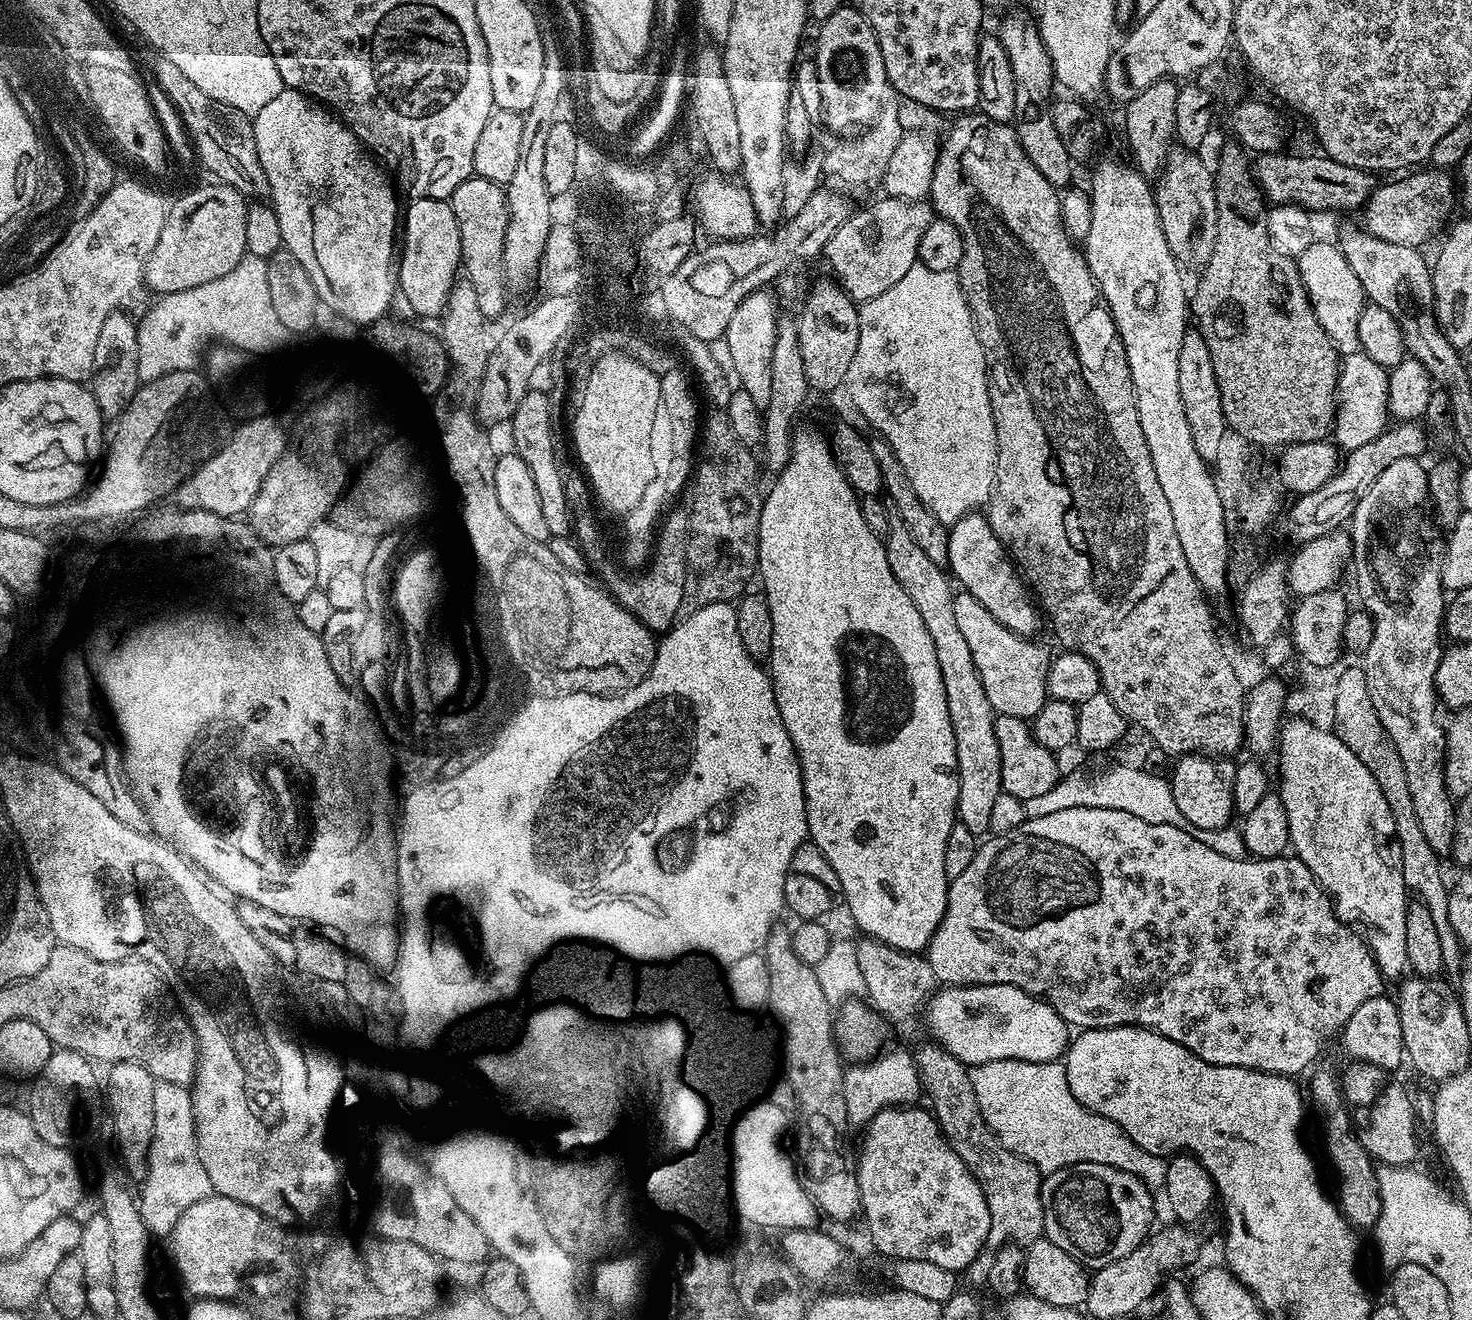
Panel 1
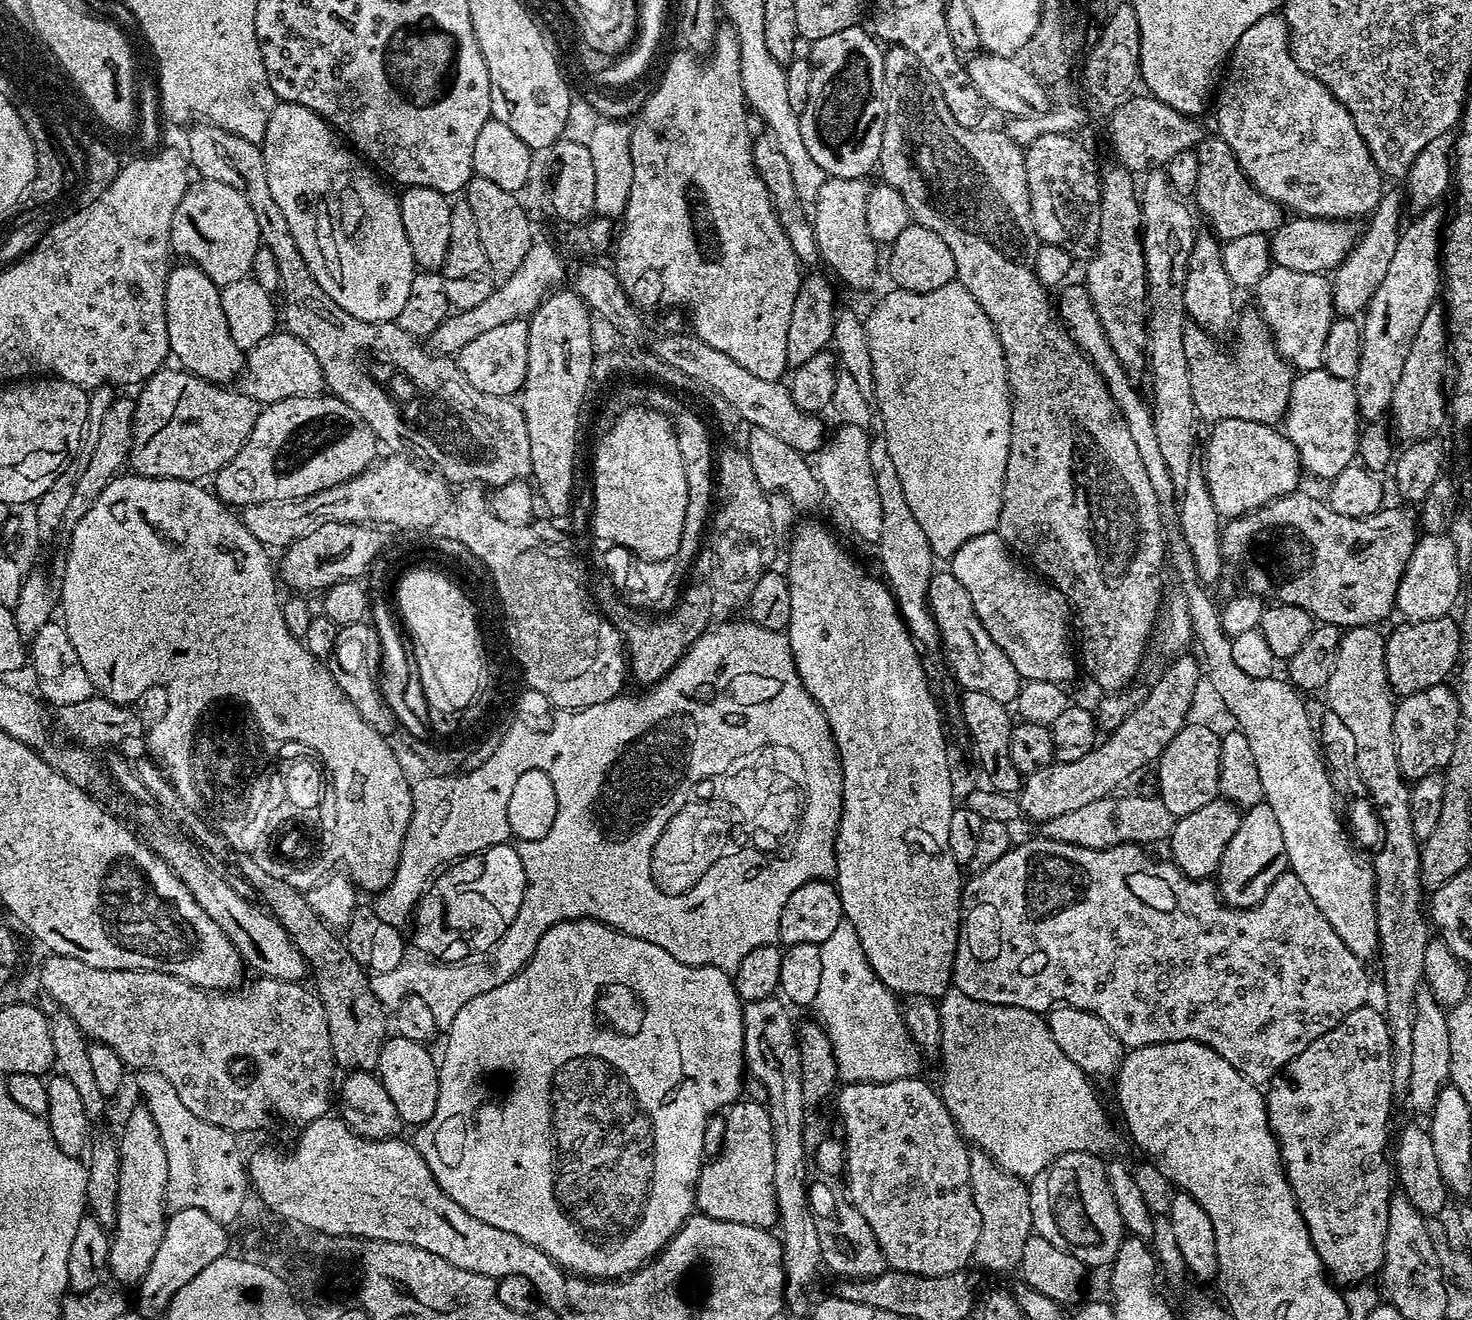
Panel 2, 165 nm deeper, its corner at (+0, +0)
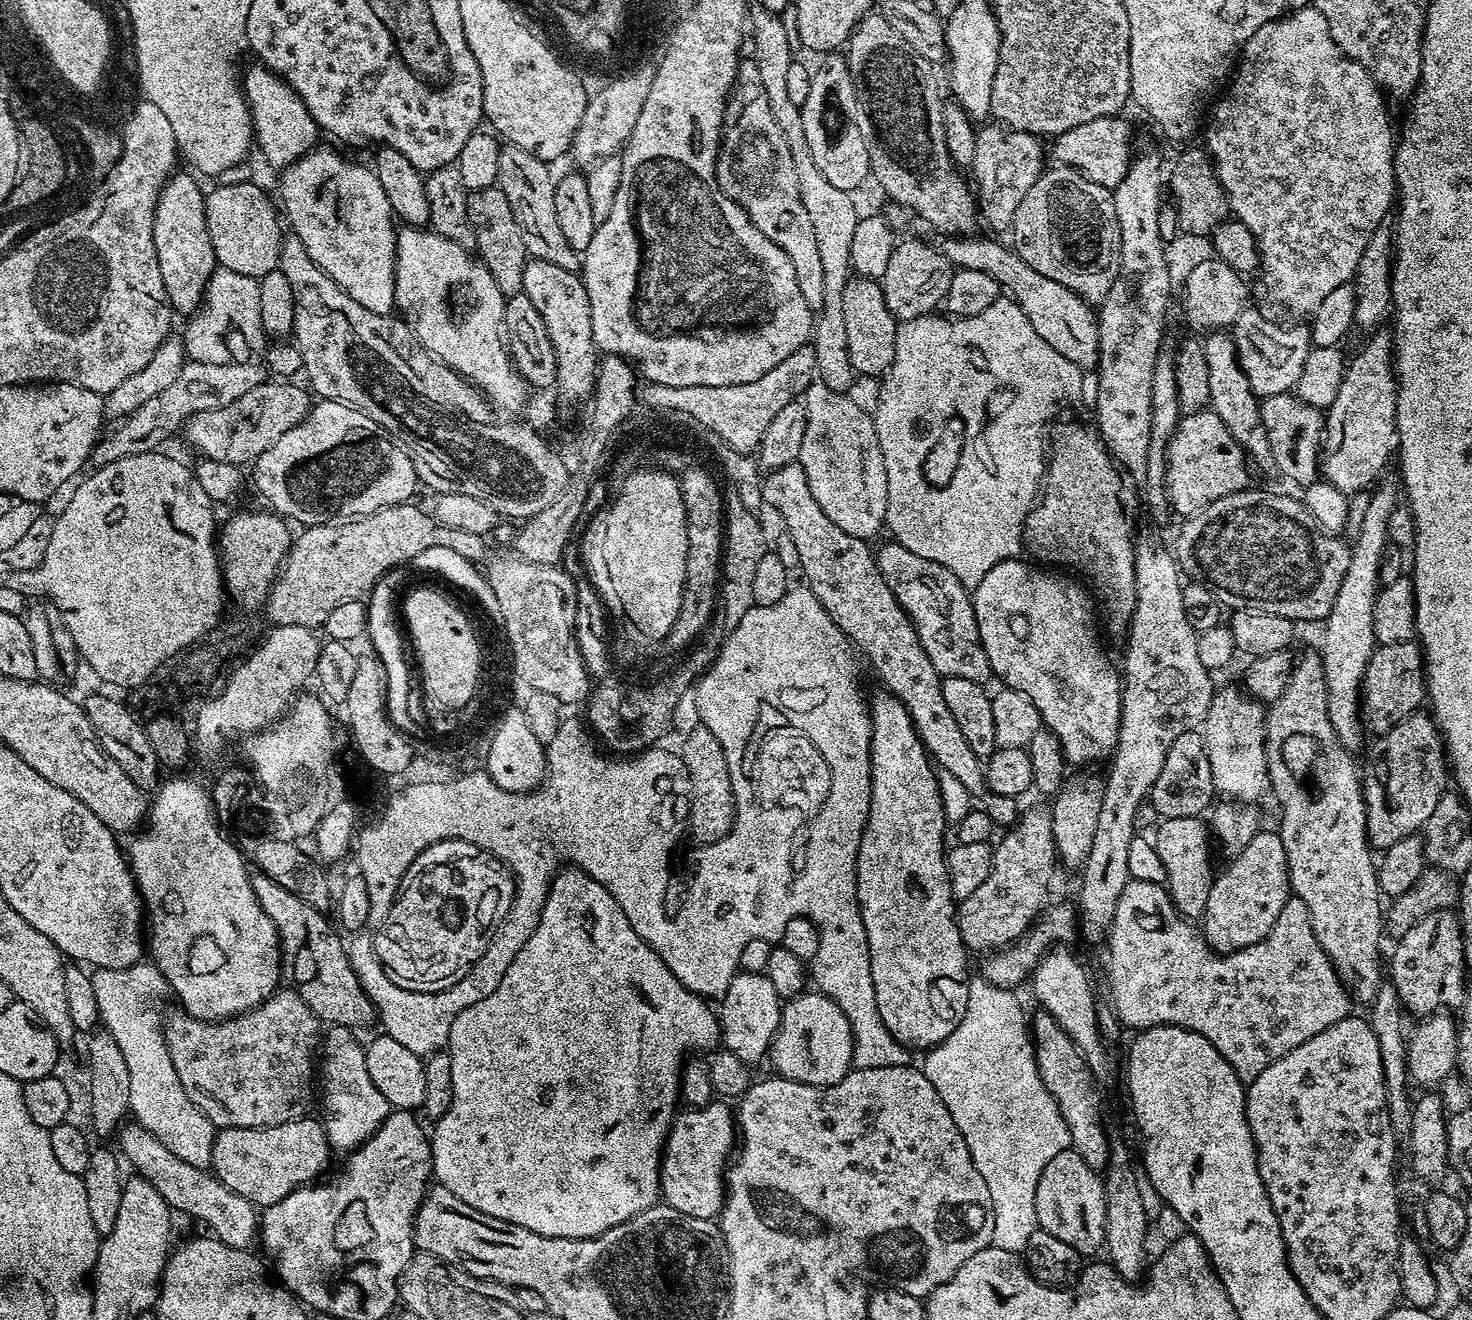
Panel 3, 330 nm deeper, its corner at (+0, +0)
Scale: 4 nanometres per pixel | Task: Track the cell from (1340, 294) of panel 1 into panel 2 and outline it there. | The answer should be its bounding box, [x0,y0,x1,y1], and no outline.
[1254,266,1334,372]

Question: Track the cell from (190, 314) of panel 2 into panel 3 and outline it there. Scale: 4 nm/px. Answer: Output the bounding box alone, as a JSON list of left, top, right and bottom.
[154,170,218,314]

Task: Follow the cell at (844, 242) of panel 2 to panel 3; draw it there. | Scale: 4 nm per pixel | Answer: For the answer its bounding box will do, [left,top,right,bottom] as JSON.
[842,278,898,377]

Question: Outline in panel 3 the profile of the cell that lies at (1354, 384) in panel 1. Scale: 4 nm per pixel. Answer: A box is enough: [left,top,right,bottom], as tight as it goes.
[1260,392,1326,486]

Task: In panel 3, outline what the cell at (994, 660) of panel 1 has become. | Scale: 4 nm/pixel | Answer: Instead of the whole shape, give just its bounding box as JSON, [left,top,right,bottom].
[876,542,992,681]

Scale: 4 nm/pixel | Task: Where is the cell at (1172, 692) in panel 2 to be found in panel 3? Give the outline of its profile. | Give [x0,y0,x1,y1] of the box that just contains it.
[956,808,1058,954]

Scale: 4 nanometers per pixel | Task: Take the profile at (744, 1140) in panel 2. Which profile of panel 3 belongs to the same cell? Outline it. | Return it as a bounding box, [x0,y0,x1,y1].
[660,1098,738,1220]

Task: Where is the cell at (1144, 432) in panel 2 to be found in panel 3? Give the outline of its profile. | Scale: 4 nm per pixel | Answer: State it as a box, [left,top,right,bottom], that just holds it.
[938,234,1100,369]

